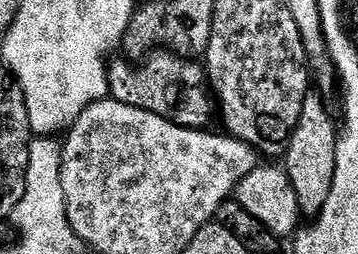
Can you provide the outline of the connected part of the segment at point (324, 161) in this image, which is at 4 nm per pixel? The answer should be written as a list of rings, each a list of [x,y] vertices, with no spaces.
[[[310,94],[302,106],[302,118],[298,118],[298,126],[291,140],[286,145],[286,171],[294,186],[294,194],[298,194],[298,206],[305,217],[319,216],[322,206],[326,206],[326,198],[330,198],[330,186],[334,182],[336,169],[336,142],[338,124],[332,121],[328,108]]]

